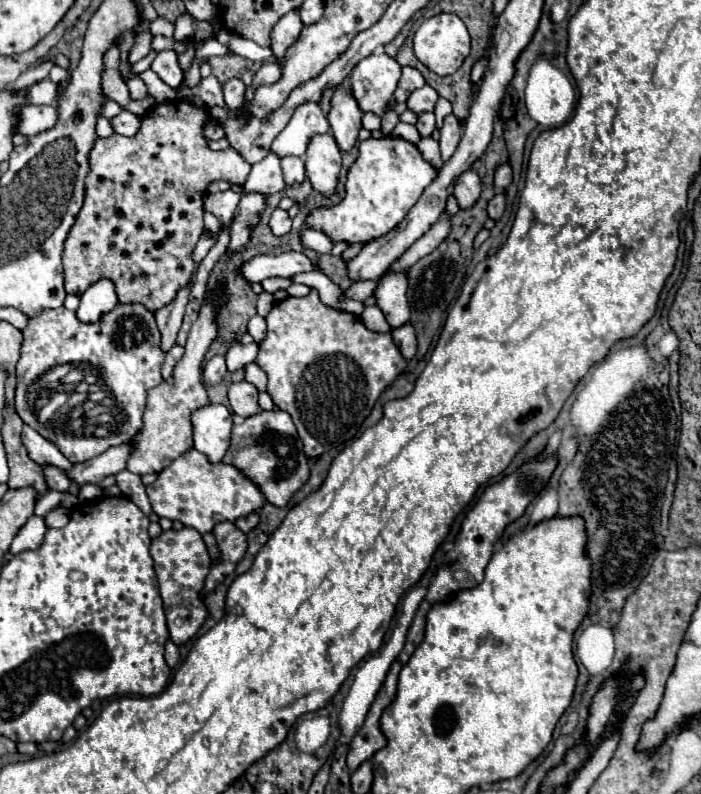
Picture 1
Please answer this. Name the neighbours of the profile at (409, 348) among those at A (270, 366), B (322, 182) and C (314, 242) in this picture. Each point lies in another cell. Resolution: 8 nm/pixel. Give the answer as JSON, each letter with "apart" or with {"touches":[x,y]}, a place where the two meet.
{"A":{"touches":[397,348]},"B":"apart","C":"apart"}

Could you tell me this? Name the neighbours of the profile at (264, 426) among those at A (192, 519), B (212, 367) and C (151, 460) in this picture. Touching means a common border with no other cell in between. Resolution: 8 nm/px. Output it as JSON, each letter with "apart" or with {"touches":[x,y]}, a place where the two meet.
{"A":{"touches":[249,478]},"B":"apart","C":"apart"}

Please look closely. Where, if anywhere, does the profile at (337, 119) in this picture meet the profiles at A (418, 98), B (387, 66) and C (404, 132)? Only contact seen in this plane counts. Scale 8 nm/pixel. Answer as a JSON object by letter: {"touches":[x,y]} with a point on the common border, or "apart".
{"A":"apart","B":{"touches":[353,98]},"C":"apart"}

